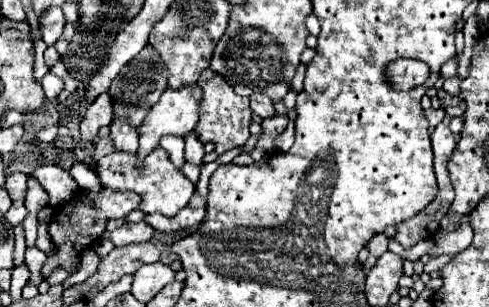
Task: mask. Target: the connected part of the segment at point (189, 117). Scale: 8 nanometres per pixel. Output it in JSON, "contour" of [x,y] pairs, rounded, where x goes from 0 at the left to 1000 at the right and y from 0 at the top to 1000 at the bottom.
{"contour":[[[403,274],[382,280],[382,287],[337,287],[337,300],[329,306],[325,332],[305,358],[305,371],[297,378],[292,404],[284,410],[284,489],[280,489],[280,528],[292,528],[297,508],[317,489],[325,476],[325,450],[333,436],[358,436],[358,443],[382,443],[403,391],[407,391],[407,339],[411,339],[415,300]]]}

